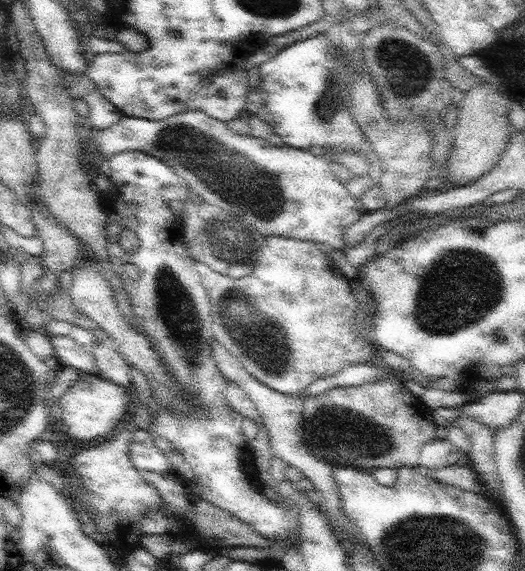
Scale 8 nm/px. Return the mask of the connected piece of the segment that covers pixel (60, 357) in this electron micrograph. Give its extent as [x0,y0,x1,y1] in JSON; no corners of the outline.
[52,336,95,374]

